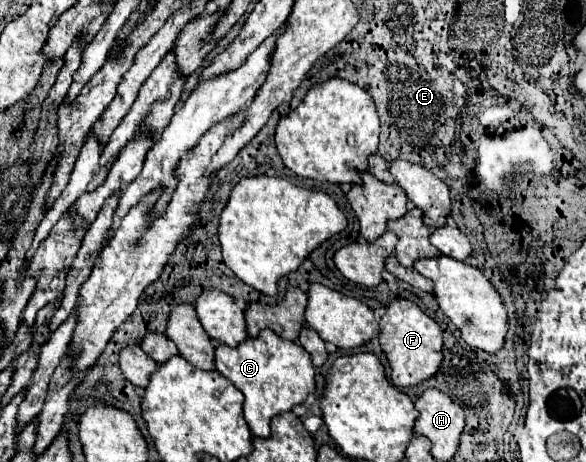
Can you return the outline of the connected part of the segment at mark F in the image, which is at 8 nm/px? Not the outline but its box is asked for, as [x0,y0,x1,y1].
[379,300,443,386]

